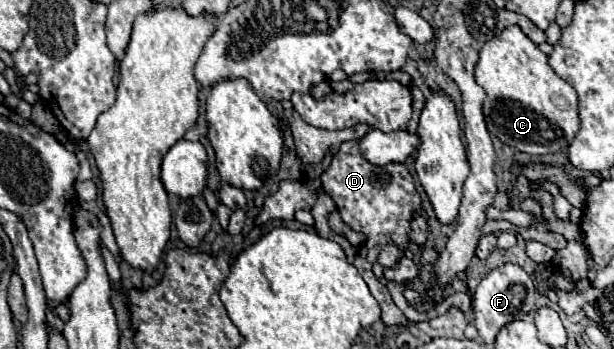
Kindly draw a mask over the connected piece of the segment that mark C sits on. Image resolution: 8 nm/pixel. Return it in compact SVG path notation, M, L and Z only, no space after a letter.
M507 27L479 51L475 79L485 89L485 123L491 135L527 155L567 151L579 133L577 91L549 65L549 57L517 27Z

